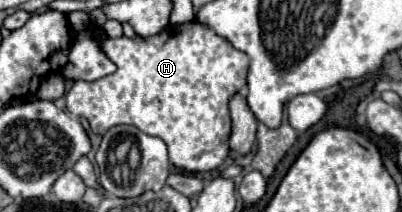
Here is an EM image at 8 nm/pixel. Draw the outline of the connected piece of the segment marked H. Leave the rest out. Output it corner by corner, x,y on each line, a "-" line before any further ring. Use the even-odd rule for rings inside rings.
196,21
184,25
168,25
160,35
148,39
106,39
102,43
102,49
118,69
116,73
92,83
76,81
66,95
66,107
70,113
86,117
92,131
100,135
110,127
124,123
134,125
148,135
160,137
168,145
170,163
188,173
212,171
226,161
230,153
228,141
232,133
228,99
244,87
248,73
248,57
242,51
234,49
226,39
218,37
212,29

